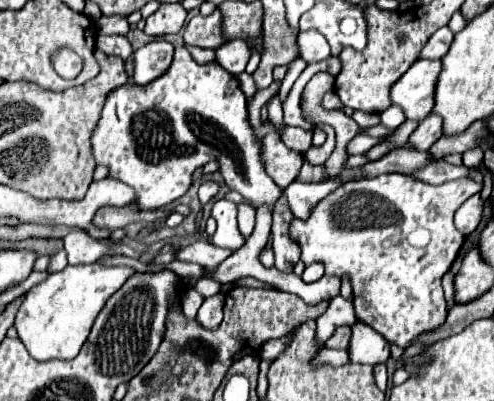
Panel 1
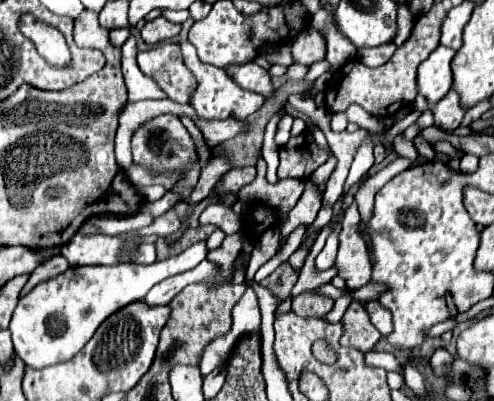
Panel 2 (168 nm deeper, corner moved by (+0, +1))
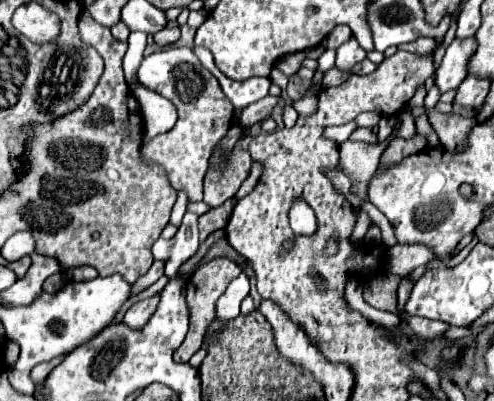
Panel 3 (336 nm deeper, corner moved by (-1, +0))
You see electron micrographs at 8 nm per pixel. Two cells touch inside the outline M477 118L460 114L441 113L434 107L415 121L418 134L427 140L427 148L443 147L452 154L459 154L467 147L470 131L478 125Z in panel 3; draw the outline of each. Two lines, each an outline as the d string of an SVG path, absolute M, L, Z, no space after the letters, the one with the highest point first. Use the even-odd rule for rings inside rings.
M434 107L428 111L427 117L440 138L441 147L452 154L459 154L466 149L468 135L472 128L478 125L475 116L470 118L456 113L441 113Z
M426 113L420 115L414 123L416 131L427 140L427 148L440 147L440 138L438 138L438 134L436 134L435 130L433 130L434 128L432 128L429 122Z

